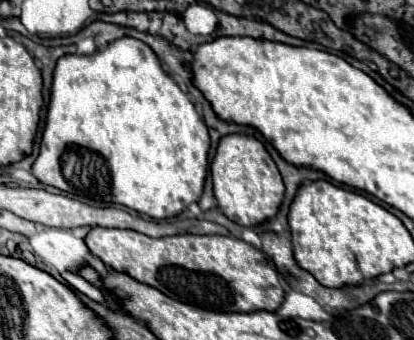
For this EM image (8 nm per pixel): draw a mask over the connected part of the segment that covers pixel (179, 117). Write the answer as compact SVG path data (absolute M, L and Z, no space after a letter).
M123 37L123 39L109 43L105 49L101 49L93 55L65 55L57 61L57 67L53 73L51 103L47 107L47 121L45 121L43 139L41 139L41 149L39 149L37 161L33 163L31 173L43 185L57 187L57 189L73 193L77 197L89 197L89 199L97 199L97 201L105 201L105 203L119 203L137 213L143 213L151 219L161 221L161 219L177 217L179 213L183 213L187 209L187 205L197 203L201 199L205 177L207 177L207 167L209 167L209 147L211 147L211 139L209 139L209 131L207 131L205 123L197 115L197 111L195 111L193 103L187 99L187 95L177 87L177 83L169 75L163 73L157 55L145 43L141 43L133 37Z

